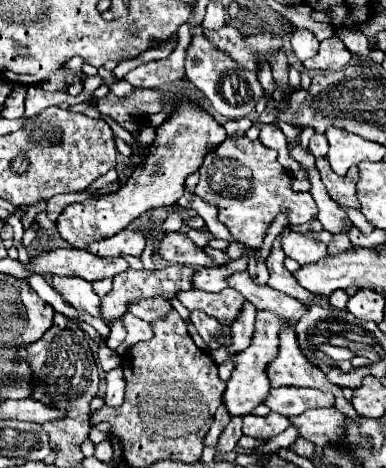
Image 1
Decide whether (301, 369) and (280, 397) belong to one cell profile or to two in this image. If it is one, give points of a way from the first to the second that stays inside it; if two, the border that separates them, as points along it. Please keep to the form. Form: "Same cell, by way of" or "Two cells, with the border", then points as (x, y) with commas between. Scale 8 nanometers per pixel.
Two cells, with the border (271, 388), (281, 388), (282, 386), (297, 386), (323, 390), (324, 392), (329, 392), (334, 395), (335, 407)

